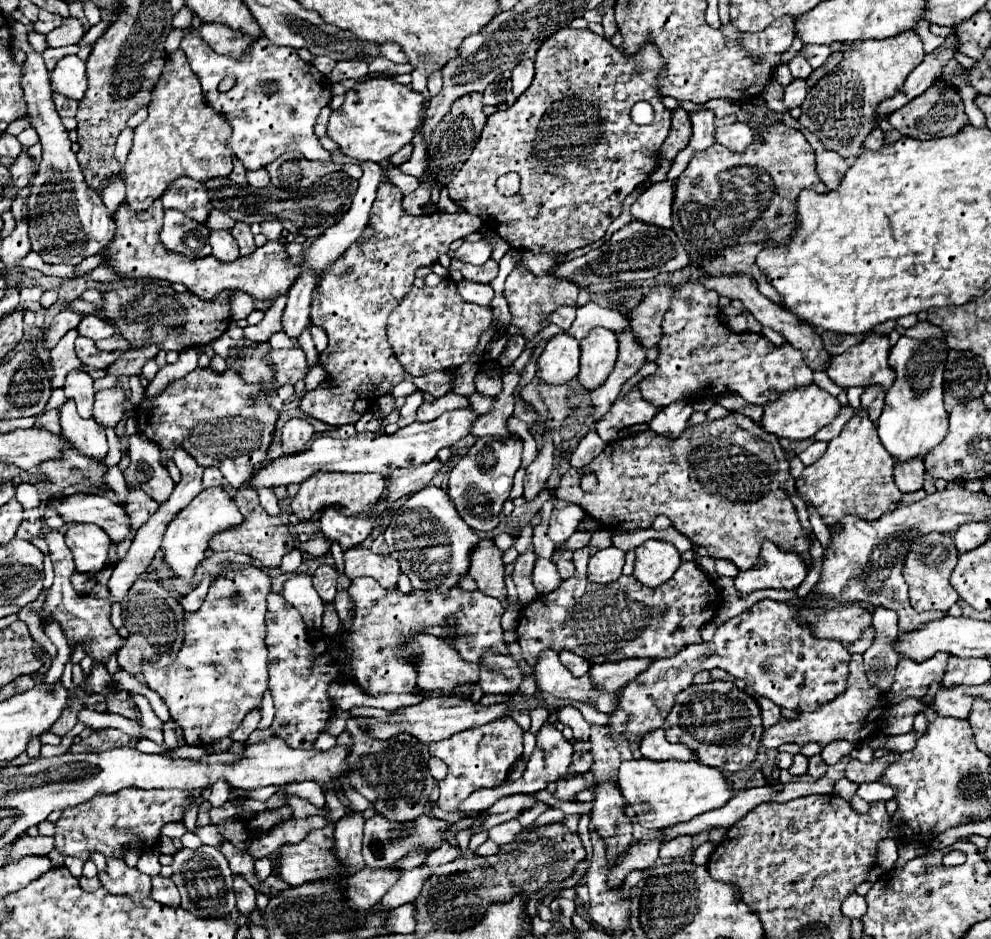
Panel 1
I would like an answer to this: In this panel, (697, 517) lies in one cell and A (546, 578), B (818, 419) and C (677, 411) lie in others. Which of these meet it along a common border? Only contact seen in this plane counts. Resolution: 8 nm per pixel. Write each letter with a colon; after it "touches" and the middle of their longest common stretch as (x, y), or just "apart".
A: apart
B: touches (769, 432)
C: touches (667, 435)

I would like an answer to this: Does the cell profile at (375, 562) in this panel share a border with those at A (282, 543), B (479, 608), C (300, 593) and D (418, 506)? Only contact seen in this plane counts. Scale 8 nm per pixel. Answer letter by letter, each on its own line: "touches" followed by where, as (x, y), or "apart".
A: apart
B: touches (376, 581)
C: apart
D: touches (396, 561)

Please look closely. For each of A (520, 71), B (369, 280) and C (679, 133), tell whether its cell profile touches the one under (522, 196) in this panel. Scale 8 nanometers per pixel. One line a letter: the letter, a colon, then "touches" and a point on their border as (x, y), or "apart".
A: touches (531, 81)
B: touches (474, 215)
C: touches (666, 136)

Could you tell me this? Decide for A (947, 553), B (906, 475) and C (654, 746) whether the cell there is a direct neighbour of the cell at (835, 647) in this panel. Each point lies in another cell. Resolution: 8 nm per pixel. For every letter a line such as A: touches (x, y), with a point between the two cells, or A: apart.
A: apart
B: apart
C: touches (652, 731)

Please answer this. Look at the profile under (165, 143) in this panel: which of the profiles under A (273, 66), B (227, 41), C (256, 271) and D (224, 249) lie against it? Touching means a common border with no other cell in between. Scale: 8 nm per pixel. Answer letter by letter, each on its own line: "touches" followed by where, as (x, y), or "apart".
A: touches (208, 102)
B: apart
C: touches (141, 210)
D: apart

